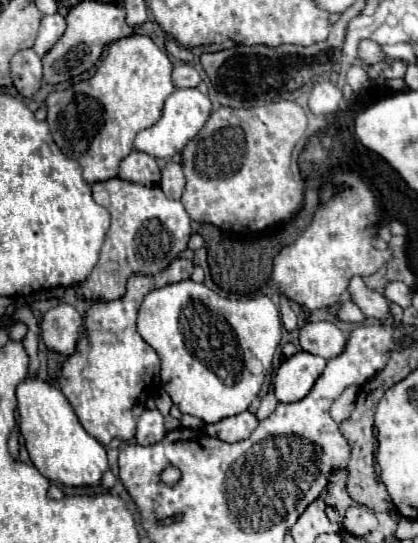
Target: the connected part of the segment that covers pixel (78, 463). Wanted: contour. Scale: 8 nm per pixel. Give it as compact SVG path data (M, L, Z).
M26 379L16 389L20 411L20 433L26 439L26 449L34 467L50 481L68 487L96 487L108 471L106 449L90 437L80 425L74 409L60 389L42 379Z

